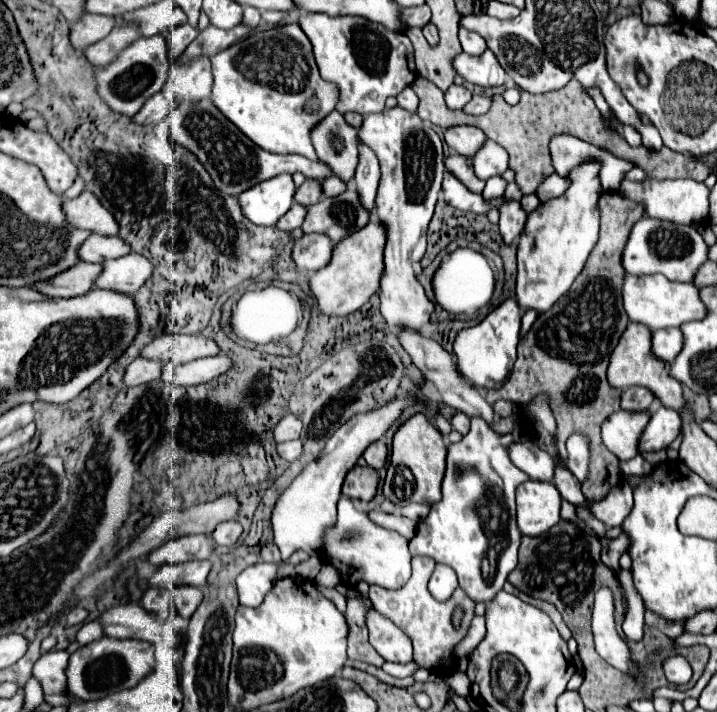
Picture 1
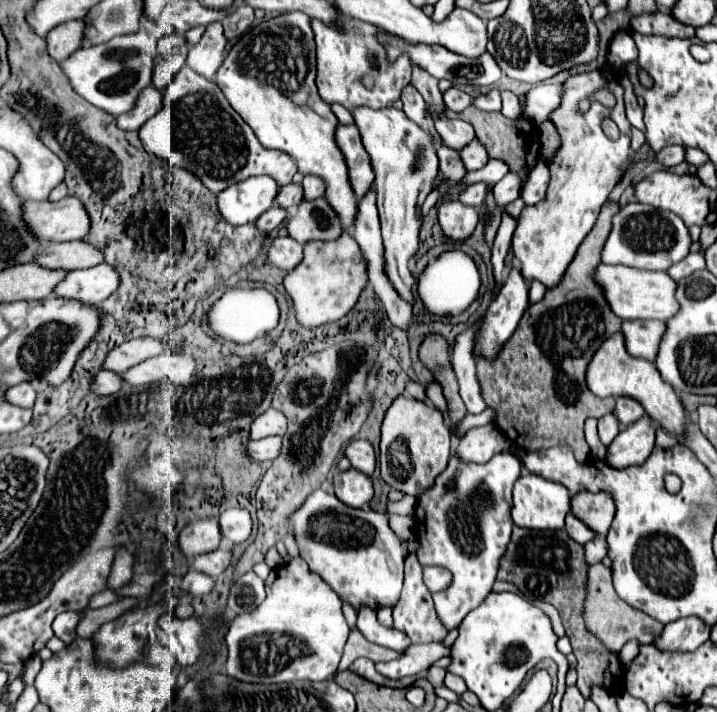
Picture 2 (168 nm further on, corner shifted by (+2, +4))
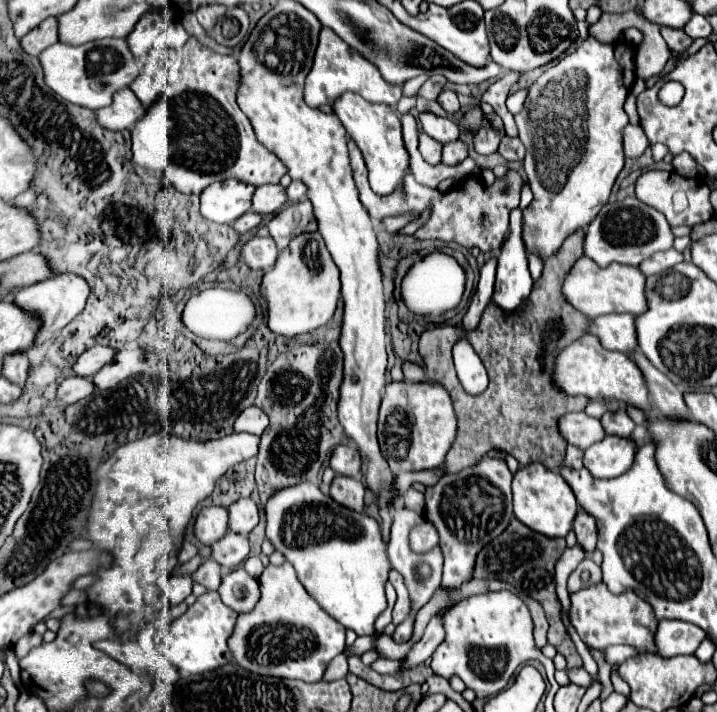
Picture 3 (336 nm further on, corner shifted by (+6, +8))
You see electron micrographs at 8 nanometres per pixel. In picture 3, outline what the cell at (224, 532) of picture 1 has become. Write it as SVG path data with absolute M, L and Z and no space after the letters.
M240 498L228 506L230 512L230 530L238 534L250 534L252 528L258 524L258 506L250 498Z

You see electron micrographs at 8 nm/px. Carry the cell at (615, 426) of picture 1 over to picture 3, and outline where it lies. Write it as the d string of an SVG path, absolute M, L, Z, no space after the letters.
M572 412L572 414L562 416L558 426L560 426L562 436L568 440L568 444L574 444L582 450L590 448L592 444L600 442L606 436L600 420L584 412Z

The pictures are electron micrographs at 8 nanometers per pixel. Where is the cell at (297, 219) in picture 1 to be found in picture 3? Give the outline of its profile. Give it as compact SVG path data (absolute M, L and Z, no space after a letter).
M250 210L250 212L246 212L244 216L240 216L240 218L234 222L234 230L240 232L240 234L246 234L246 232L258 228L262 222L264 222L264 216L258 214L258 212L254 212L254 210Z

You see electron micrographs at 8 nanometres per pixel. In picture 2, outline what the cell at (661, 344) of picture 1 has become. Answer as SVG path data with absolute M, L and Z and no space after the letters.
M632 320L622 322L622 334L624 334L624 346L630 356L654 360L658 354L658 340L664 332L664 322L660 320Z

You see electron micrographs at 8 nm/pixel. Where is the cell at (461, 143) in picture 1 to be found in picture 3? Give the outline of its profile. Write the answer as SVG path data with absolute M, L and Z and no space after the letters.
M426 112L426 114L420 114L418 120L420 120L422 130L442 144L448 144L448 142L454 142L460 138L460 128L450 118L440 118L432 112Z

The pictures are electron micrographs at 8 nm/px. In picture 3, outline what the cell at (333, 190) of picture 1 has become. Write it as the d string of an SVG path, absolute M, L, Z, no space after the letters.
M292 180L292 184L286 188L286 194L290 202L300 202L306 198L306 186L302 186L300 180Z

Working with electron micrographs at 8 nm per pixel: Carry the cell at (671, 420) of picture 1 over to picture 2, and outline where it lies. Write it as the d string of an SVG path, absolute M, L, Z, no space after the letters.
M640 418L634 426L624 428L606 450L606 464L614 470L640 466L652 454L654 448L654 422Z

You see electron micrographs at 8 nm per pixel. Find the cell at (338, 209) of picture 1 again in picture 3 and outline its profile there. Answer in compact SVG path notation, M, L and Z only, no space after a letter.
M302 200L288 204L278 214L274 214L268 222L268 228L276 246L284 250L294 236L318 230L318 220L314 220L314 208L310 200Z

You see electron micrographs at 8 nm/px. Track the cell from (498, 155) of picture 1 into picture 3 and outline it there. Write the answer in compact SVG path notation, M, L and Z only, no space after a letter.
M462 140L444 144L442 148L442 162L448 166L456 166L458 162L462 162L464 158L468 158L468 146Z

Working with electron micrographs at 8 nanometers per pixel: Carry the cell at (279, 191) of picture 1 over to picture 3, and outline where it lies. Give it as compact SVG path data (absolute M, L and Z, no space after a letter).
M224 180L218 184L210 184L200 194L200 212L204 218L216 224L234 224L238 216L246 214L250 206L250 198L256 186L242 184L240 180Z

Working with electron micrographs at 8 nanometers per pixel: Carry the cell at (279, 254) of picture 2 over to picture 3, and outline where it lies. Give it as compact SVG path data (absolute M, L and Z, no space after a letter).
M254 236L250 242L244 244L242 248L242 256L246 260L246 264L254 270L270 270L276 264L278 258L278 248L274 246L274 240L268 238L258 238Z

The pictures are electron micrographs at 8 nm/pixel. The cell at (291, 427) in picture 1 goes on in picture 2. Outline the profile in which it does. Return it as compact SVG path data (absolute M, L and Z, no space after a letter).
M270 408L264 414L260 414L252 426L250 426L250 438L252 440L260 440L266 436L282 436L286 432L286 416L282 416L282 412Z

